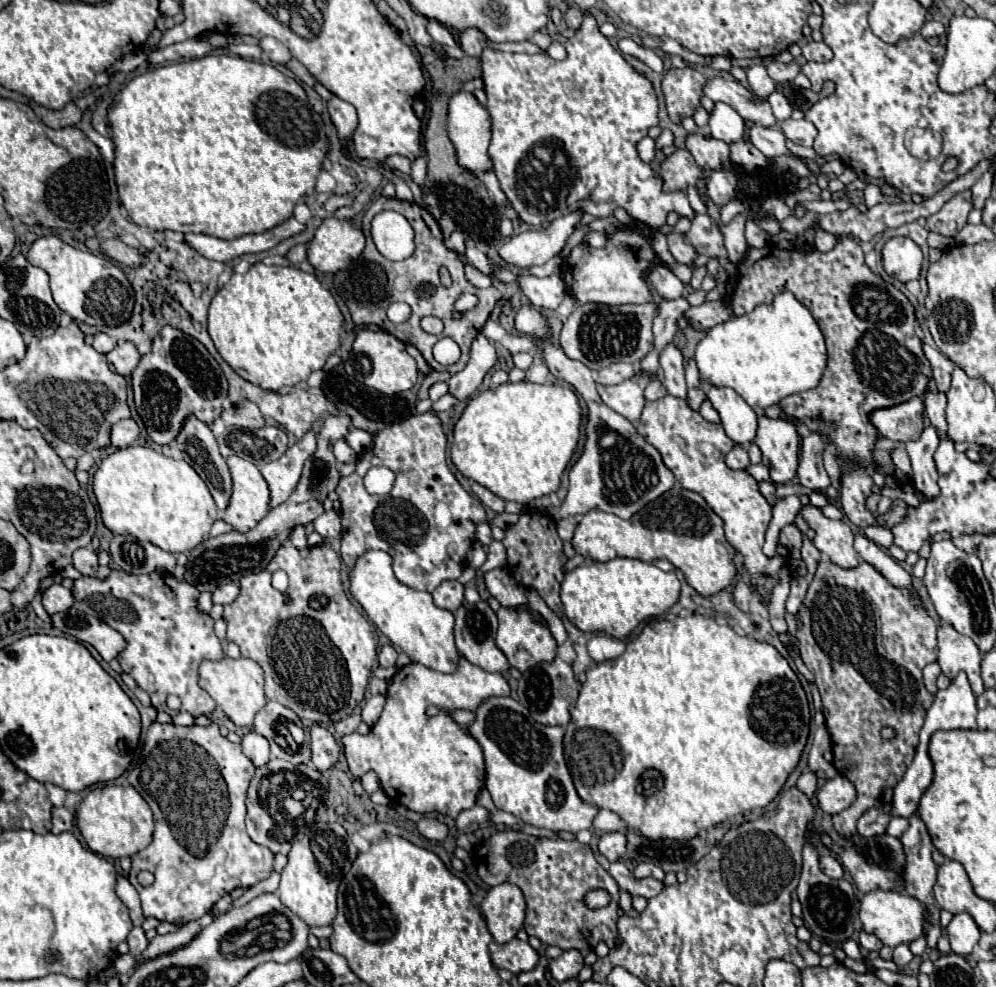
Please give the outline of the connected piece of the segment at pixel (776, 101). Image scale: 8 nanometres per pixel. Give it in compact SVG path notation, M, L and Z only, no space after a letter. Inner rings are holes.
M774 92L774 94L768 96L768 102L770 102L772 112L774 112L774 116L776 116L778 120L786 120L786 118L792 116L792 106L790 106L788 100L784 98L784 94Z

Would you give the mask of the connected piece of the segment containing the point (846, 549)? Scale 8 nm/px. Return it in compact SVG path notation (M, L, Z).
M814 506L802 508L802 514L812 530L816 530L814 546L824 552L830 562L840 568L856 568L860 564L858 554L854 550L854 536L846 522L824 518L822 512Z

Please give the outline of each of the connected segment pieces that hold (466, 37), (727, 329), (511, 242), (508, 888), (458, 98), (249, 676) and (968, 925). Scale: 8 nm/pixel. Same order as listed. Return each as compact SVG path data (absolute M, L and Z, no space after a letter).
M468 28L460 34L460 46L468 56L480 56L482 48L486 48L486 38L480 30Z
M790 292L774 296L772 304L760 304L744 316L732 316L732 320L718 324L706 332L706 336L696 346L696 366L700 378L718 388L736 390L752 408L768 408L778 404L782 398L814 388L826 368L826 346L818 322L812 318L810 310L804 308Z
M572 212L556 218L544 230L528 230L512 236L498 248L498 254L508 266L514 268L540 266L562 250L580 218L582 212Z
M504 882L494 886L486 894L480 904L480 910L486 918L494 942L506 944L518 934L518 930L522 930L526 918L526 900L520 888Z
M458 90L456 94L450 96L448 102L448 134L450 140L456 148L456 158L458 164L468 170L470 174L478 176L480 172L488 172L492 170L492 158L488 156L488 144L492 138L492 130L490 130L490 114L488 110L476 100L476 96L468 90Z
M224 658L220 662L204 660L200 664L200 686L214 698L214 702L236 726L252 726L256 712L266 704L262 668L250 658Z
M966 912L956 914L946 930L948 930L948 940L952 946L952 952L956 952L960 956L968 956L980 940L980 928L976 926L974 918Z

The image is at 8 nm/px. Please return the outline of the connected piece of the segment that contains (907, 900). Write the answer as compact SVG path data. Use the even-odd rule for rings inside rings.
M872 890L862 896L858 916L862 922L862 930L878 936L880 942L890 948L896 948L898 944L910 944L918 936L924 936L924 906L908 894Z

